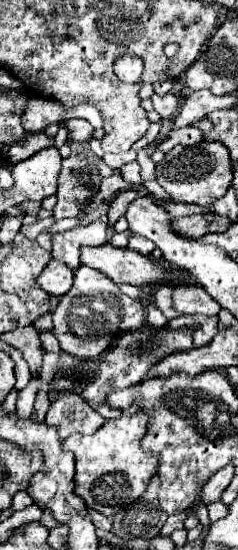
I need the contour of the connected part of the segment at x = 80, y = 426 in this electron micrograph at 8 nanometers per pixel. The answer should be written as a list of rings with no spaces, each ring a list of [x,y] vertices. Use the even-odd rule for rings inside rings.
[[[61,395],[51,403],[45,423],[57,427],[59,439],[65,441],[73,433],[91,435],[105,423],[105,419],[89,409],[79,395]]]

